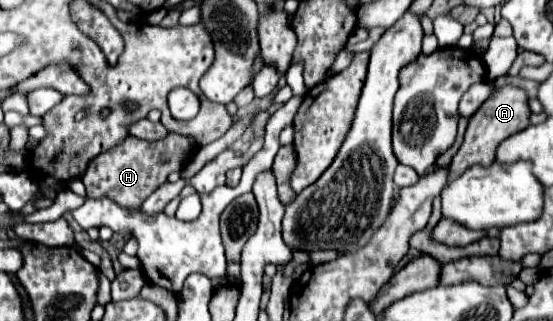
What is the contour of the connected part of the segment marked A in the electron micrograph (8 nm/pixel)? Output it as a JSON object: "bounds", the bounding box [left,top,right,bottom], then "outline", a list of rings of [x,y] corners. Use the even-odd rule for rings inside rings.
{"bounds":[450,86,530,178],"outline":[[[496,86],[492,96],[478,108],[478,112],[470,118],[470,124],[466,128],[466,136],[464,142],[458,150],[458,154],[452,158],[450,164],[450,178],[460,176],[466,168],[480,164],[480,166],[488,166],[488,160],[494,160],[496,156],[496,148],[502,140],[506,140],[508,136],[524,130],[530,124],[530,108],[528,108],[528,94],[526,90],[518,88],[518,86]]]}

